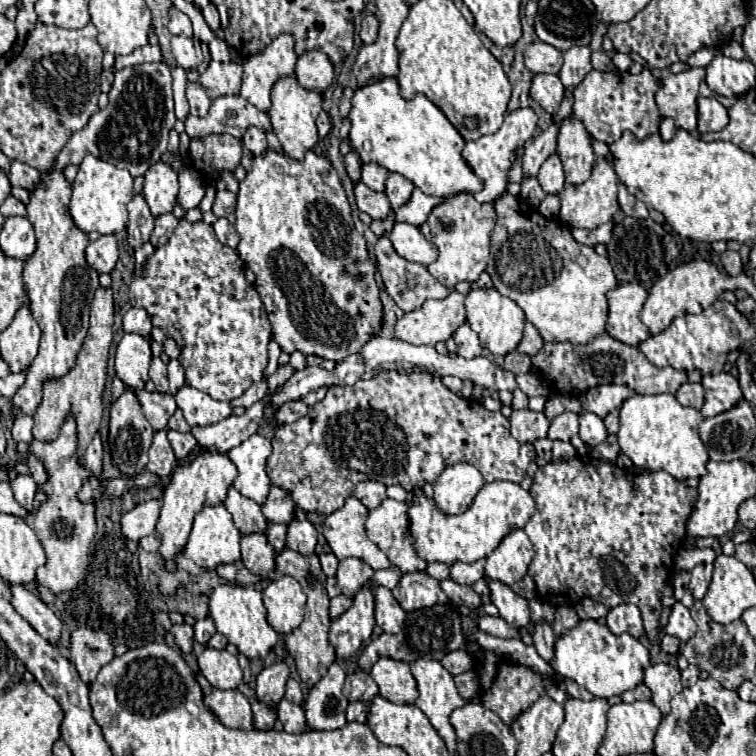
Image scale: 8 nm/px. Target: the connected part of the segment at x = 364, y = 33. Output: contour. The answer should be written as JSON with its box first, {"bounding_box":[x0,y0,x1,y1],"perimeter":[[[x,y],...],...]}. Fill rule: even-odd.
{"bounding_box":[359,16,379,44],"perimeter":[[[367,16],[367,18],[363,18],[363,22],[361,22],[361,32],[359,32],[359,36],[361,36],[361,40],[363,40],[365,44],[373,44],[373,42],[377,40],[377,30],[379,30],[379,20],[377,20],[375,16]]]}

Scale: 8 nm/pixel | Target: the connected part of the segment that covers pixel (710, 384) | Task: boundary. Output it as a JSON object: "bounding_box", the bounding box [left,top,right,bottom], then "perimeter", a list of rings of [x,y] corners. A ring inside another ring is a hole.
{"bounding_box":[701,372,743,418],"perimeter":[[[721,372],[715,376],[705,376],[703,386],[705,386],[705,404],[701,408],[701,414],[705,418],[727,412],[735,404],[739,404],[739,400],[743,400],[739,380],[731,374]]]}

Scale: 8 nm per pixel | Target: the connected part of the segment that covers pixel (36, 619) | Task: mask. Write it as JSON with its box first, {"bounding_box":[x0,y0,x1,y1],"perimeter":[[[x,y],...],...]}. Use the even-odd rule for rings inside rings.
{"bounding_box":[11,584,61,644],"perimeter":[[[15,584],[11,586],[11,604],[15,610],[51,644],[57,644],[61,640],[61,620],[25,586]]]}

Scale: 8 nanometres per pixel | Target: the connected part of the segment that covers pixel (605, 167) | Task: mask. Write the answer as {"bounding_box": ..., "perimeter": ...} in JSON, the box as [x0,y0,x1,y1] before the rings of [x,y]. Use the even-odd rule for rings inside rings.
{"bounding_box":[559,160,619,230],"perimeter":[[[597,160],[589,180],[585,180],[579,186],[565,186],[565,190],[559,194],[559,198],[561,198],[559,220],[563,224],[567,224],[567,228],[585,228],[585,230],[593,230],[593,228],[613,220],[619,212],[617,184],[619,184],[619,180],[617,180],[613,166],[607,160]]]}

